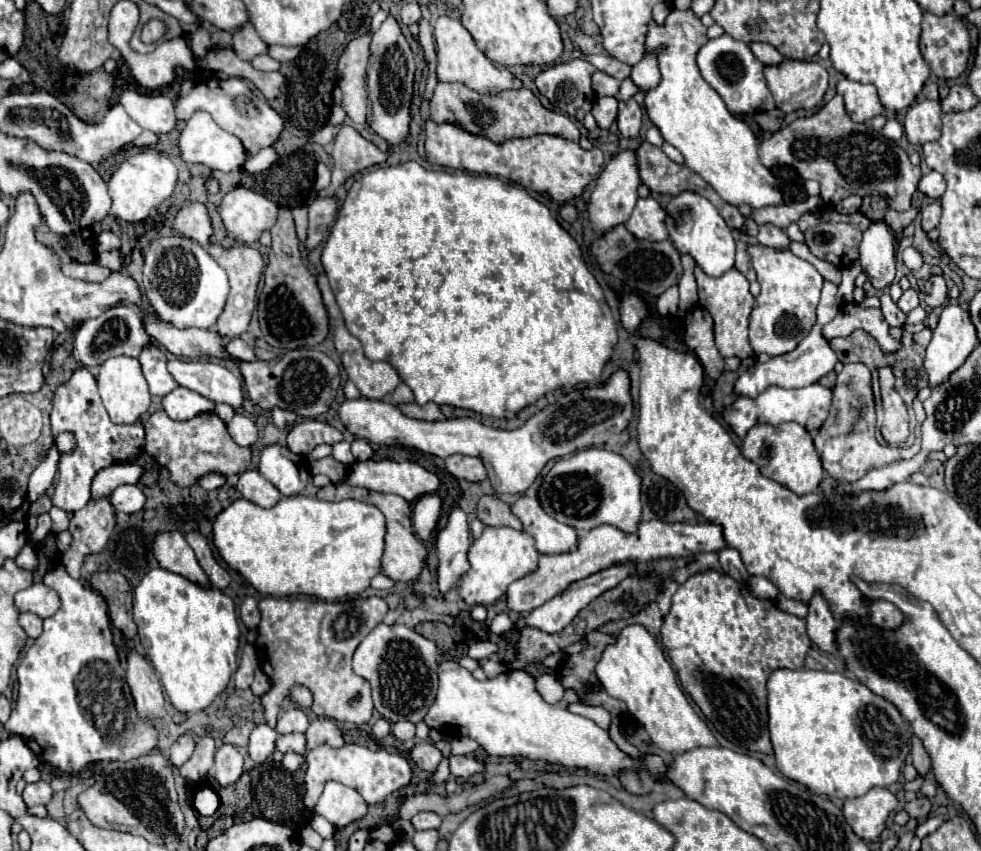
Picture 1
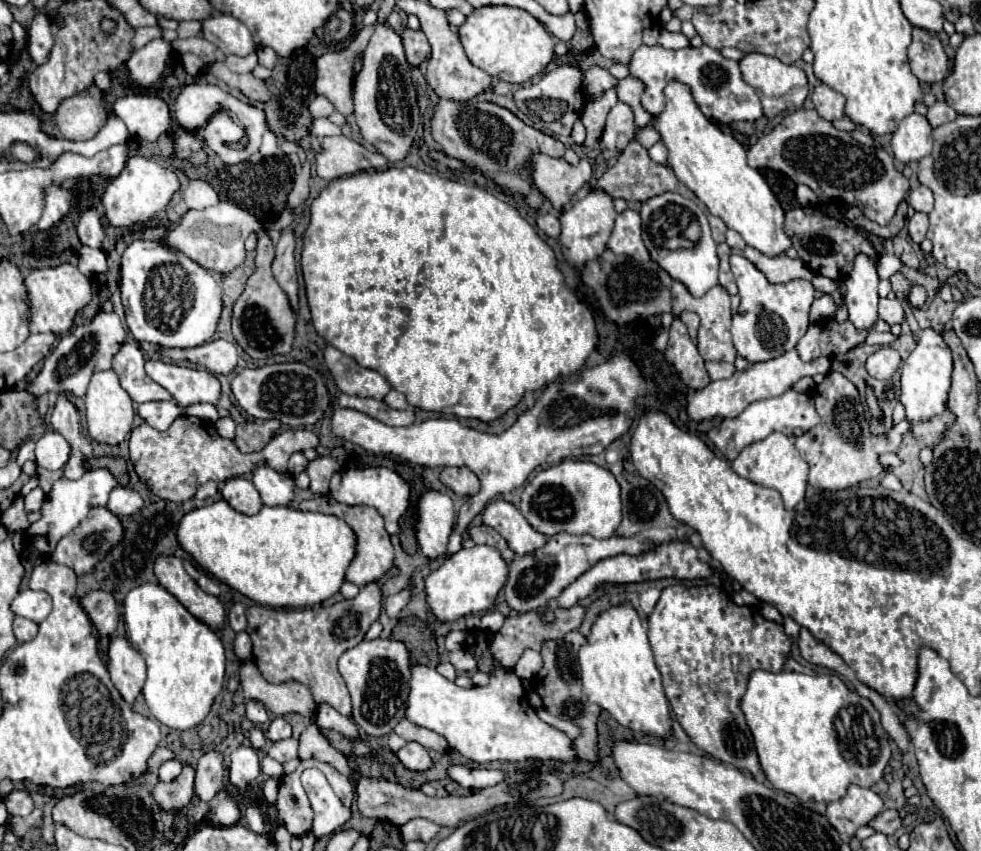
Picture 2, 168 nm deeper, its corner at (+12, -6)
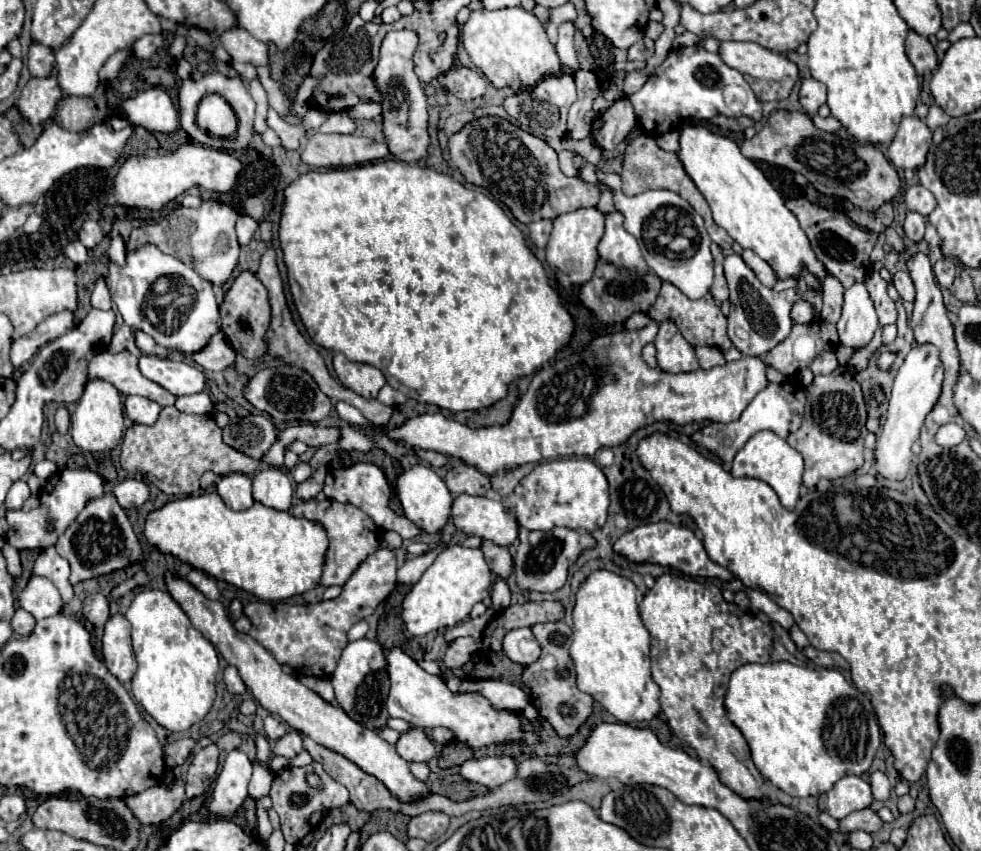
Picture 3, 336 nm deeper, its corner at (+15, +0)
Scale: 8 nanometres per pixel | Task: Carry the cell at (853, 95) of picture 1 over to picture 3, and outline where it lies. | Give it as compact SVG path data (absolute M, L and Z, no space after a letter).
M804 79L800 87L800 103L806 113L818 113L818 107L826 103L826 85L816 79Z

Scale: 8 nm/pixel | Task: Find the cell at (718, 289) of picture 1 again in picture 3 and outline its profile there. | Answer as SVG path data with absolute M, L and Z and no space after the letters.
M662 283L660 297L656 299L656 305L652 305L652 309L648 309L648 315L654 321L664 321L664 319L674 321L676 327L686 337L686 341L692 345L718 347L722 353L726 353L732 347L732 341L726 335L726 317L722 315L720 305L716 305L712 293L706 293L702 299L692 301L692 299L684 297L684 293L680 293L680 289L674 287L672 283Z

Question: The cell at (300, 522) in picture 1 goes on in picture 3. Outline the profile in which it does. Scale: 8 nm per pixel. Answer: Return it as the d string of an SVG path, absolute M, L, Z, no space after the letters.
M218 493L184 497L166 503L162 509L156 509L148 515L144 535L162 553L172 553L184 563L190 563L194 569L202 569L204 573L216 579L222 579L238 589L244 589L258 597L260 601L284 601L288 597L302 595L318 587L324 569L324 557L330 543L326 529L316 521L294 517L288 511L278 511L258 501L246 511L232 511L230 507L224 505Z

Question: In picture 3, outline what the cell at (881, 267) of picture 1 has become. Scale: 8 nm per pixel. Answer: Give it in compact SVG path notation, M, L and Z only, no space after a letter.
M856 281L850 289L844 291L842 317L838 321L840 345L860 349L870 343L878 327L880 325L870 293L862 281Z

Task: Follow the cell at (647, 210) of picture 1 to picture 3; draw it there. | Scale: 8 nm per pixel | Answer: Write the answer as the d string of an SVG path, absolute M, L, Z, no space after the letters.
M620 211L606 215L606 233L598 243L598 253L600 259L624 265L626 269L636 269L638 273L648 271L636 237L624 229L624 215Z

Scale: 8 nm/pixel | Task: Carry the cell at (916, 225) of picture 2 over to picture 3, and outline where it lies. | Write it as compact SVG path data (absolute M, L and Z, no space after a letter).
M908 211L906 221L904 221L904 233L906 233L906 237L912 239L912 241L916 241L916 243L922 241L924 227L926 227L926 219L920 213L916 213L916 211Z

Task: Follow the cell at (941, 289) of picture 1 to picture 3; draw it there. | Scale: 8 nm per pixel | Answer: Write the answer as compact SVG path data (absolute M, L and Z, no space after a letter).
M898 271L898 273L894 275L892 283L894 283L896 291L900 293L900 297L902 297L904 301L914 301L914 297L916 297L916 287L914 287L914 283L912 283L912 279L910 279L910 275L908 275L906 271Z

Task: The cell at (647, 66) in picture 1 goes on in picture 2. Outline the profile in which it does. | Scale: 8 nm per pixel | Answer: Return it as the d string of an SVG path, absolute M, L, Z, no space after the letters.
M641 45L629 63L631 75L639 77L645 83L645 91L641 95L641 105L647 113L659 115L665 107L663 89L669 81L679 81L691 89L691 95L703 115L717 123L731 123L731 121L757 121L763 115L761 101L753 87L749 87L739 71L739 63L725 59L717 49L701 45L699 49L685 47L679 51L663 49L661 45L647 47Z

